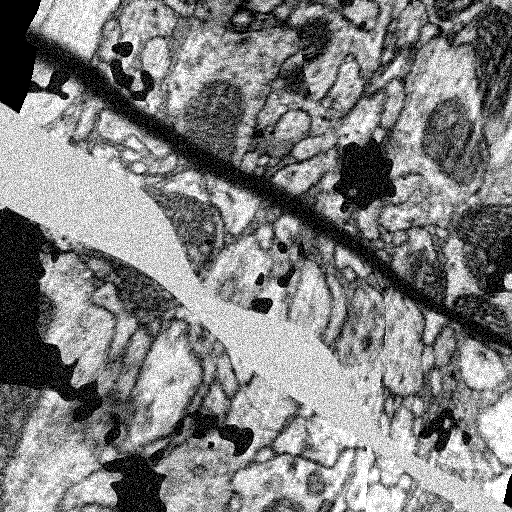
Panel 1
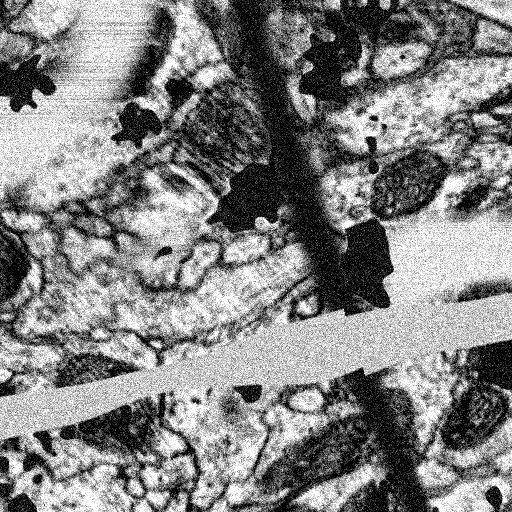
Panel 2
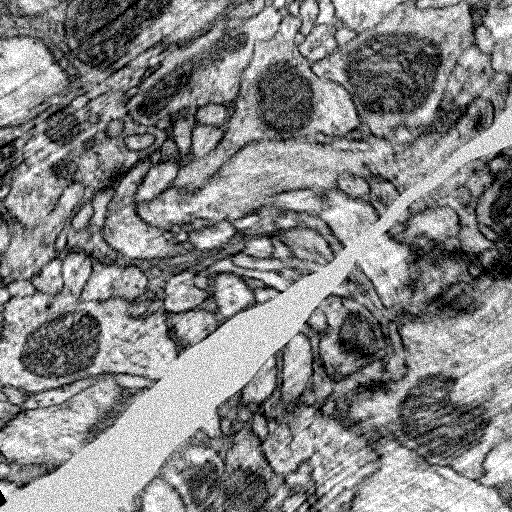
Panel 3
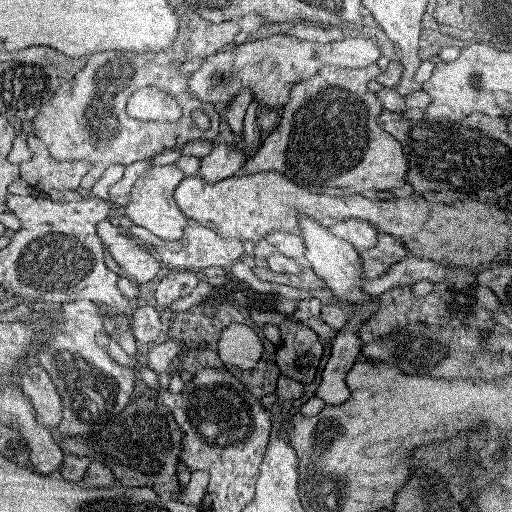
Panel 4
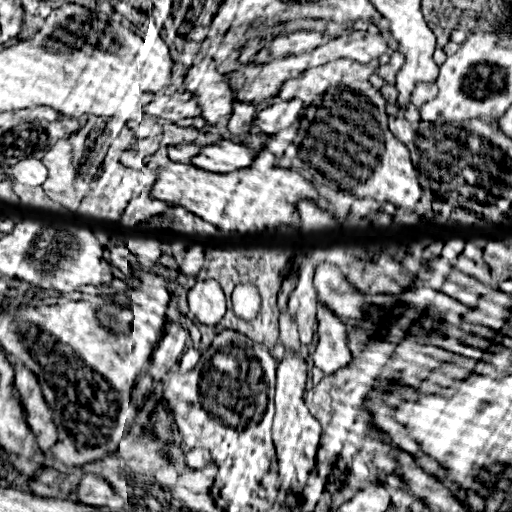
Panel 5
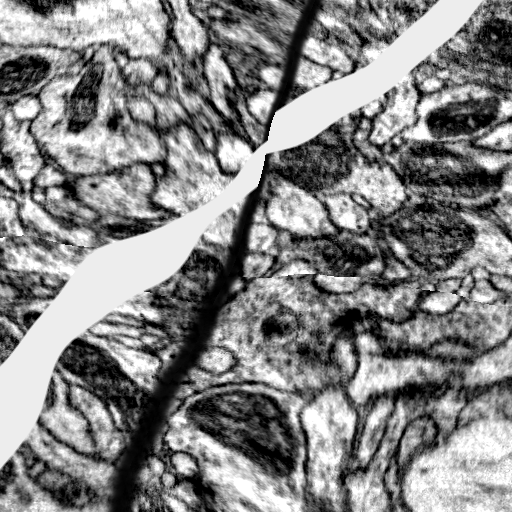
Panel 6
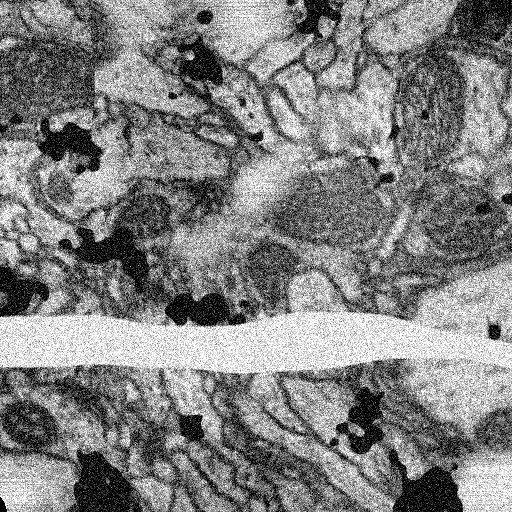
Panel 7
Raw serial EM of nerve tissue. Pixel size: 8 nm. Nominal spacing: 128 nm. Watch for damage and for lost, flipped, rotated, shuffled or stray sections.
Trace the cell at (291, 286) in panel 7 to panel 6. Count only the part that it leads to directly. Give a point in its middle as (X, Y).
(332, 428)

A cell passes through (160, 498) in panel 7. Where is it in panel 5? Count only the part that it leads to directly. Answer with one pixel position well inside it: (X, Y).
(95, 491)

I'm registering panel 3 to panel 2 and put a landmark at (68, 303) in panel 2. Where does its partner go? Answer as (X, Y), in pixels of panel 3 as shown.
(449, 188)

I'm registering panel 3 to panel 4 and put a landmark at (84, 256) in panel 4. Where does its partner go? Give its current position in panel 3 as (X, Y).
(87, 325)

